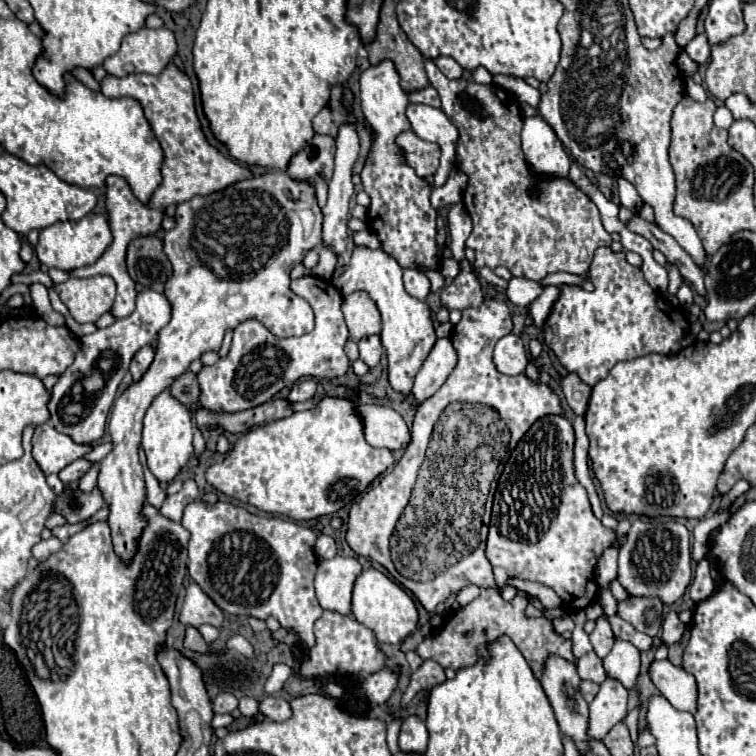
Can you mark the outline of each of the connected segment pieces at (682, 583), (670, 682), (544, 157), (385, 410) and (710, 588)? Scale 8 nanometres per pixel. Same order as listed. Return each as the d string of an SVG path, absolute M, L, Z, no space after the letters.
M636 519L618 555L618 581L630 595L660 597L664 605L678 601L692 581L688 529L678 521Z
M652 661L650 677L658 691L680 711L696 711L696 679L670 661Z
M526 117L522 129L522 149L530 169L538 175L566 177L570 171L570 155L564 151L562 141L554 129L540 117Z
M360 403L356 411L364 425L364 439L372 447L388 447L394 451L410 441L408 425L392 407Z
M702 559L694 571L694 581L690 585L690 599L694 603L700 603L700 601L708 599L714 593L714 589L716 589L716 585L710 575L710 563L706 559Z

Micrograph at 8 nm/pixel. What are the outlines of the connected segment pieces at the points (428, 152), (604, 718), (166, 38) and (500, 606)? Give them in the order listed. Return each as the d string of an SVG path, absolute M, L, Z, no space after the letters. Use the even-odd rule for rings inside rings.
M402 131L396 139L396 147L404 157L406 165L410 165L418 177L432 177L438 169L440 147L438 143L428 143L416 137L412 131Z
M606 677L600 685L596 699L590 703L590 727L588 735L592 739L604 739L604 735L626 717L628 691L616 679Z
M142 27L122 39L120 51L104 59L104 69L114 77L130 73L158 75L176 55L176 39L170 29Z
M482 589L480 597L476 597L472 603L468 603L466 607L456 611L456 623L454 623L454 615L452 619L434 635L428 635L418 647L416 653L422 659L432 659L436 663L440 663L442 667L452 667L452 669L462 669L468 665L474 665L478 655L486 655L486 643L498 639L500 635L508 635L514 645L518 647L518 651L524 655L524 659L528 661L528 665L532 667L534 675L540 679L542 669L544 669L544 661L548 655L560 655L568 661L574 659L572 655L572 641L564 639L562 635L556 635L552 629L552 623L546 617L538 617L538 619L530 619L526 617L526 597L524 595L516 595L512 601L504 601L498 589Z

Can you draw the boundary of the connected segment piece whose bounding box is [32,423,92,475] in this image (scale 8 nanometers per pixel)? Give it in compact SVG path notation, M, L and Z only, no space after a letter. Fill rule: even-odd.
M50 423L36 425L32 435L32 457L44 475L60 473L66 465L84 457L90 449L90 445L76 445L68 435L58 433Z

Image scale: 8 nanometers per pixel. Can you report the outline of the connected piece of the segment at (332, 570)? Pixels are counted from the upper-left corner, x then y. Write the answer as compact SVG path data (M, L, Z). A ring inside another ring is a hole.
M336 555L328 561L320 561L318 573L316 573L316 597L322 609L348 615L352 587L360 571L362 567L356 557Z

